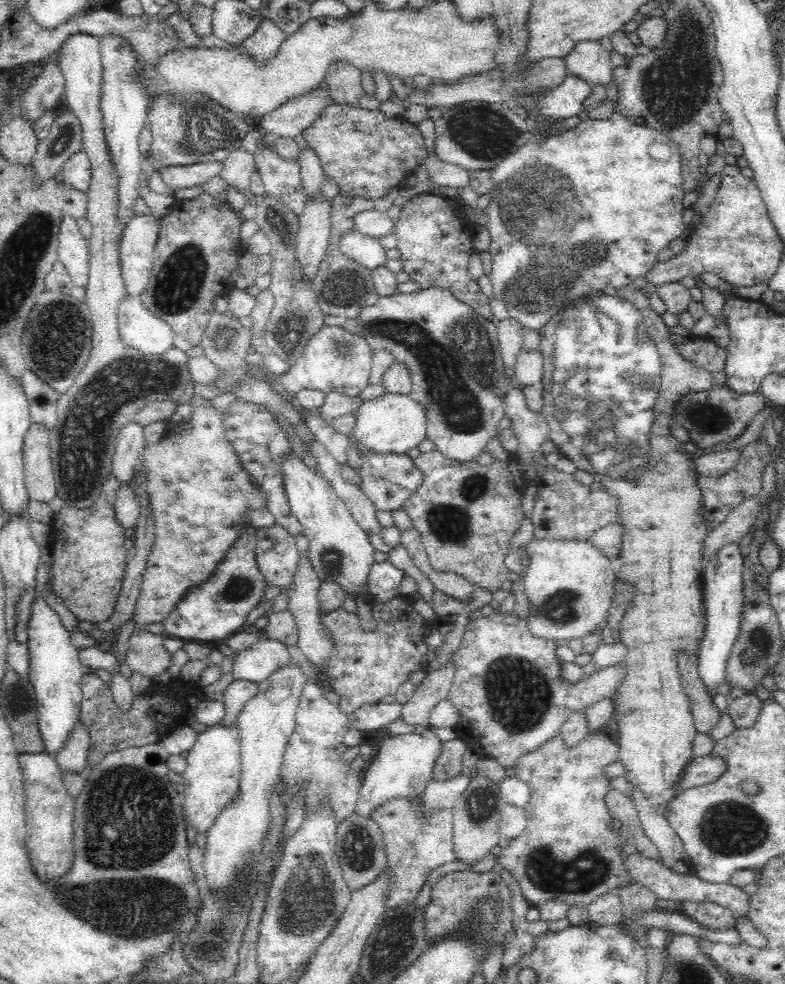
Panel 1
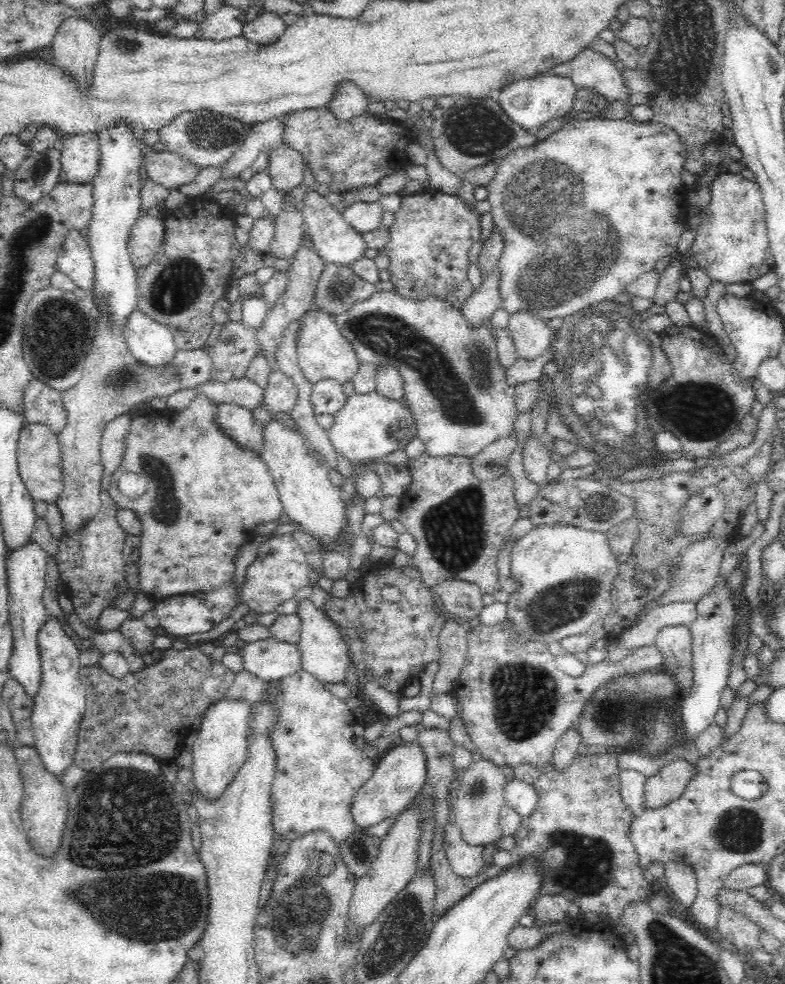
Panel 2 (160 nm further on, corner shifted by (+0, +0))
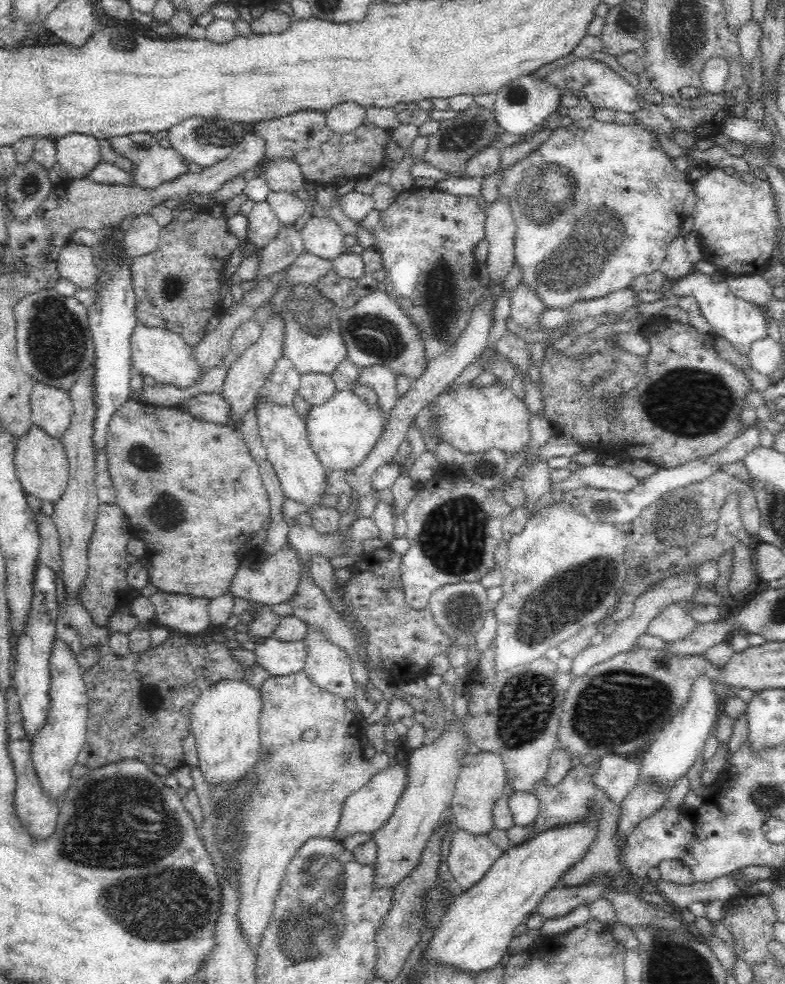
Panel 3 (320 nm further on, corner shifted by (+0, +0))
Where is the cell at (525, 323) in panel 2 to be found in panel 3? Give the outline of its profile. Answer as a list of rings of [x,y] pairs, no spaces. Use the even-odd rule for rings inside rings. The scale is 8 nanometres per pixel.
[[[523,279],[510,290],[510,317],[518,326],[526,328],[528,332],[543,330],[539,328],[539,321],[545,304],[538,296],[535,288],[528,286]]]

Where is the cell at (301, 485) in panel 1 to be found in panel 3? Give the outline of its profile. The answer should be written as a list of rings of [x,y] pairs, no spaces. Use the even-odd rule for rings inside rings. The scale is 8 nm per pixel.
[[[259,392],[253,408],[268,461],[278,475],[285,496],[312,508],[318,506],[320,498],[324,496],[324,480],[327,476],[320,460],[317,460],[316,454],[310,448],[304,420],[291,406],[278,404],[269,398],[265,400],[263,396],[259,396]]]

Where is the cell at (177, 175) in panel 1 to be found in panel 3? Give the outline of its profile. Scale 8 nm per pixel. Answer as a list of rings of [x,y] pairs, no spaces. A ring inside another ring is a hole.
[[[132,133],[108,138],[110,148],[119,156],[128,158],[131,163],[131,174],[135,186],[144,189],[160,187],[164,182],[175,180],[188,171],[187,160],[171,146],[160,142],[153,133]]]

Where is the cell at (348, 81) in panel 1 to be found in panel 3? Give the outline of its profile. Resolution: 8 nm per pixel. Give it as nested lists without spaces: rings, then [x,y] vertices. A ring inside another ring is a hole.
[[[352,101],[341,102],[323,113],[326,127],[334,133],[352,132],[365,122],[365,107]]]

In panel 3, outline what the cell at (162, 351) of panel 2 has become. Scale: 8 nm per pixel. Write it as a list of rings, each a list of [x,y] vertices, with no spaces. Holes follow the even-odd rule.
[[[137,324],[131,334],[131,363],[134,372],[150,376],[162,385],[176,385],[181,389],[193,387],[207,373],[193,357],[194,351],[194,346],[186,344],[179,334],[166,328],[149,328]]]

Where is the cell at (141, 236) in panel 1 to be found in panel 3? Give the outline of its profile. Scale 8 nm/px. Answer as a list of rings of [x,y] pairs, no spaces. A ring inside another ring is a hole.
[[[142,214],[132,220],[132,226],[123,236],[123,249],[128,258],[148,255],[157,250],[161,227],[151,214]]]

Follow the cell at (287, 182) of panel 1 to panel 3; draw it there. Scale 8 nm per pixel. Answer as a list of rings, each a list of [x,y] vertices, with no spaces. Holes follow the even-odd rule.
[[[282,225],[278,236],[264,247],[258,272],[247,285],[254,284],[268,274],[289,267],[305,252],[306,248],[299,230],[292,230],[290,225]]]

